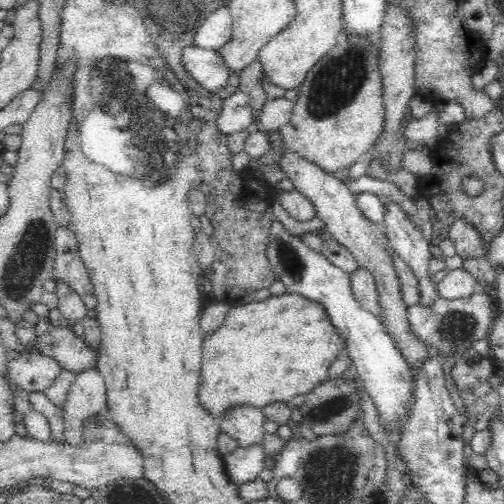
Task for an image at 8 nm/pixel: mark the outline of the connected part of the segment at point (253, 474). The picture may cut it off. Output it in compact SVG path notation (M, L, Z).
M262 445L234 448L230 454L223 457L226 475L232 483L242 483L254 480L264 468L264 449Z

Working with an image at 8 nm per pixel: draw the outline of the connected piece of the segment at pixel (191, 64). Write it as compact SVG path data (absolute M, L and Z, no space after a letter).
M197 46L182 48L182 65L187 74L204 89L216 94L228 87L228 79L232 72L224 65L222 57L215 50Z

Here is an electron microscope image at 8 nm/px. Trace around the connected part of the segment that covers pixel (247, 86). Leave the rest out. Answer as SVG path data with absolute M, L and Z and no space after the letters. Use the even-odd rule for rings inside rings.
M256 59L248 68L238 72L240 75L239 90L244 92L248 97L248 106L251 107L253 113L252 125L257 125L260 116L262 116L262 108L266 104L268 98L262 88L262 66L260 61Z

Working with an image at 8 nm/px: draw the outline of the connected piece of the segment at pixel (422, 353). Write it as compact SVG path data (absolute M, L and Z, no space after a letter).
M286 152L276 161L278 169L284 173L284 178L290 180L293 188L301 192L313 205L315 217L319 218L328 231L332 233L334 240L345 246L357 260L360 267L370 271L374 275L375 285L379 292L379 305L382 309L381 323L394 339L396 347L400 350L402 357L418 372L422 362L429 358L428 348L416 335L410 333L408 327L408 315L406 315L407 304L402 300L398 275L394 270L394 263L386 251L387 238L383 224L375 224L364 217L358 209L356 195L354 195L348 184L338 180L332 173L326 173L318 165L294 152Z

